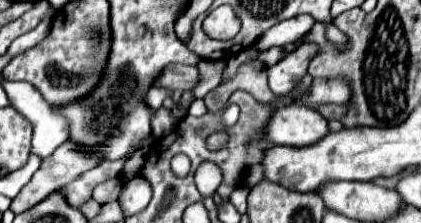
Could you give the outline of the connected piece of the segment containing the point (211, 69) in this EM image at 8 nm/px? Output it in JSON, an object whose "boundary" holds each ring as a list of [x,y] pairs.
{"boundary":[[[202,59],[198,63],[198,71],[200,71],[202,79],[190,89],[192,99],[202,99],[208,91],[216,89],[222,81],[224,69],[226,69],[226,61],[206,61],[206,59]]]}

